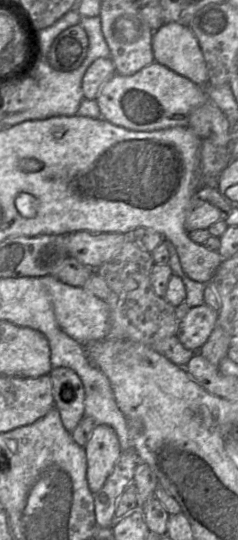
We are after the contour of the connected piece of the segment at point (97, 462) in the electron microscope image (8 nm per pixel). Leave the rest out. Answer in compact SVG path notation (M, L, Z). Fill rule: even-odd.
M97 424L84 446L87 458L87 482L93 494L109 477L122 452L115 430L106 424Z

